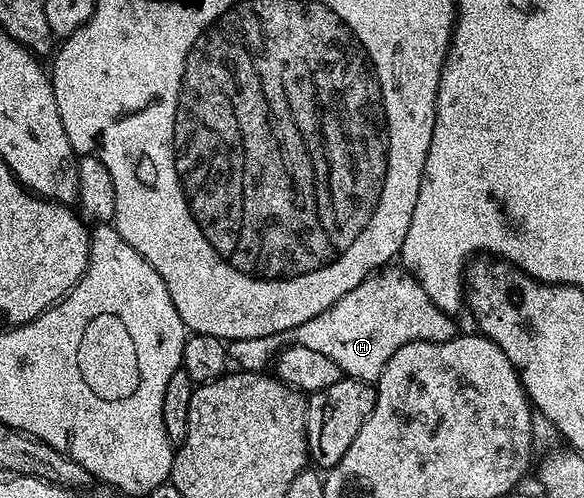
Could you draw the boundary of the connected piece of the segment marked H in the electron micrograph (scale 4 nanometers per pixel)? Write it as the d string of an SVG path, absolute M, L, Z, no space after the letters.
M388 264L361 280L353 292L345 292L337 304L313 316L313 320L287 331L285 338L288 343L329 356L346 377L375 384L397 348L410 342L447 342L456 337L455 321L425 296L421 284L402 265Z

